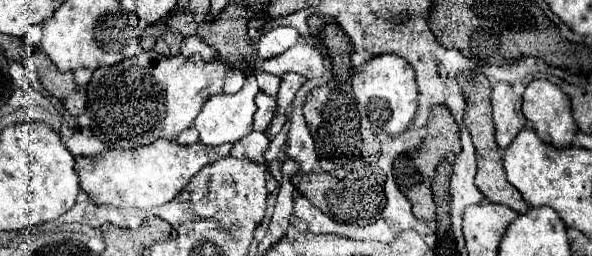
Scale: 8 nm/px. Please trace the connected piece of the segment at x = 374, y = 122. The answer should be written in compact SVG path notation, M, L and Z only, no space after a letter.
M394 53L376 55L368 63L358 67L352 79L354 79L354 97L356 97L362 125L372 129L372 133L376 135L380 135L382 131L388 135L398 135L406 131L406 127L412 123L412 117L416 113L414 107L418 101L416 75L412 65L406 59Z

